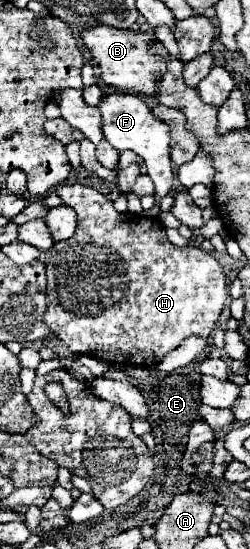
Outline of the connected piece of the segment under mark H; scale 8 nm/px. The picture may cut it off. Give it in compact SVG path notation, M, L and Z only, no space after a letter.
M63 184L55 190L55 194L63 200L65 206L69 206L77 212L77 230L69 240L55 242L51 246L51 250L43 252L43 262L45 262L45 268L47 268L47 312L45 312L43 322L51 328L51 332L55 332L71 348L71 352L89 354L93 358L113 362L113 364L149 368L155 362L159 362L165 354L175 350L185 338L189 338L193 334L207 338L213 332L213 328L219 320L219 314L225 306L225 298L227 298L227 278L225 278L225 272L223 272L217 258L213 258L209 252L201 250L199 246L185 246L185 248L173 246L167 238L165 226L157 218L149 218L149 216L143 216L143 214L131 214L131 212L119 214L113 208L113 202L109 198L105 198L101 192L97 192L93 188L87 188L83 184Z

